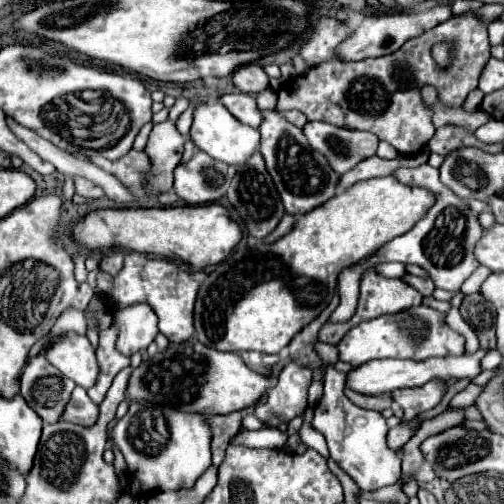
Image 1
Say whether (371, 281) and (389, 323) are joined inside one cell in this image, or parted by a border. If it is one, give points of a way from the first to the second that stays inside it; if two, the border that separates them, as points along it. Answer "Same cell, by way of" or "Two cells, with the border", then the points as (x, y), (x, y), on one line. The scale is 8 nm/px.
Two cells, with the border (350, 331), (354, 326), (358, 326), (358, 324), (378, 316), (395, 314), (396, 312), (406, 310), (406, 308), (418, 307), (420, 304), (423, 304)

